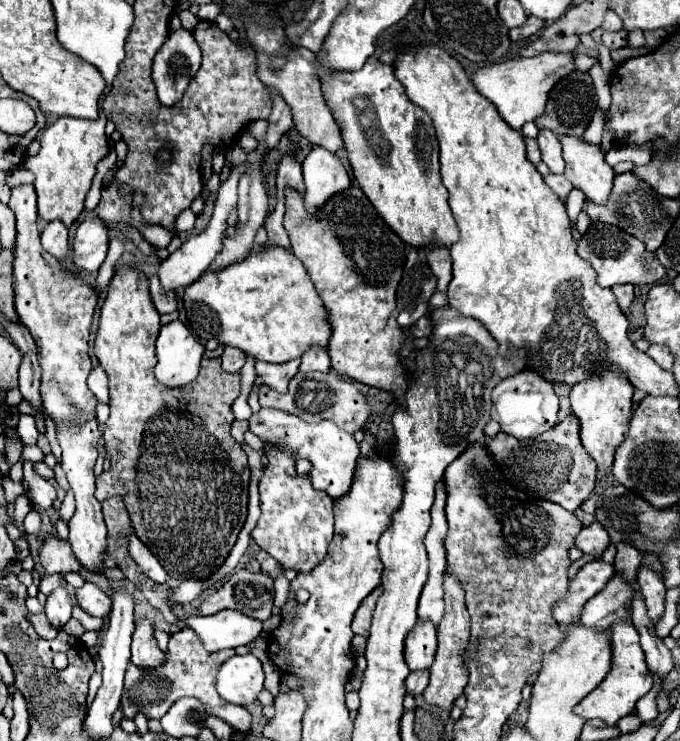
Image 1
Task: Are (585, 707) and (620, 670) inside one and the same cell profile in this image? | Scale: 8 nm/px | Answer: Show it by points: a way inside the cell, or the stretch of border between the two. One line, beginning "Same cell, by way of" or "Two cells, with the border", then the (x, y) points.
Same cell, by way of (588, 701), (602, 697)

